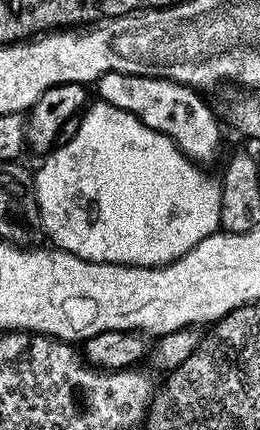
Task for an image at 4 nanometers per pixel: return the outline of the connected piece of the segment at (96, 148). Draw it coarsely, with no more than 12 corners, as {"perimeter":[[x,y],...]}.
{"perimeter":[[104,102],[36,169],[64,252],[157,268],[220,229],[221,185]]}

